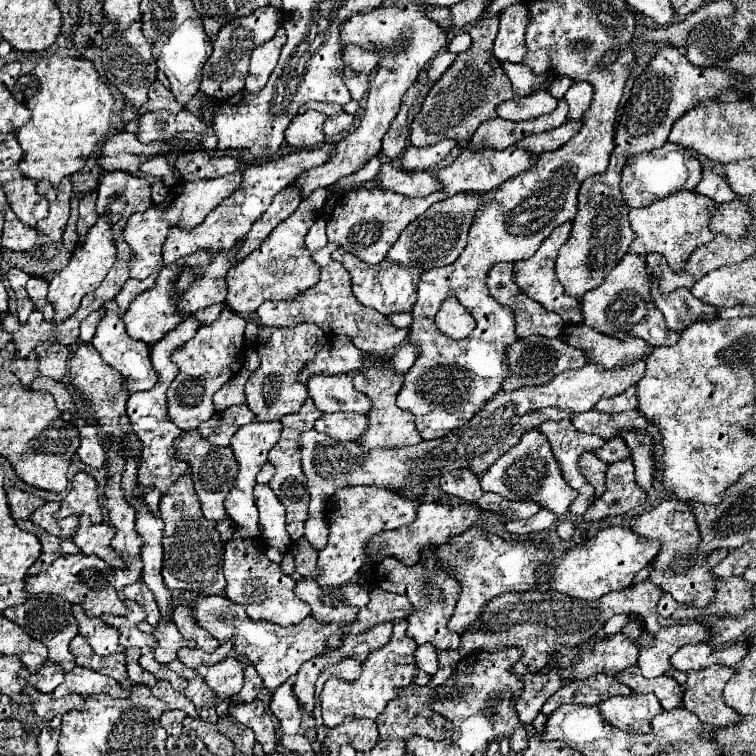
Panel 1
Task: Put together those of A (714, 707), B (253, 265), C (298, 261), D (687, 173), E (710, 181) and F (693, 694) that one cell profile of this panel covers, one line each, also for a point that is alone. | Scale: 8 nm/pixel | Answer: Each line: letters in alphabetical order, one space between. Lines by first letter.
A F
B C
D
E

